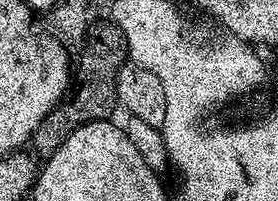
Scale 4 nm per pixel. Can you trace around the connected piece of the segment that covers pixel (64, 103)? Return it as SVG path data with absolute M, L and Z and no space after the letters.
M109 20L97 22L95 21L87 29L84 41L81 43L81 45L83 44L82 56L79 64L78 61L76 64L77 82L79 78L78 87L76 87L76 82L73 89L63 97L57 106L52 108L52 112L48 112L48 116L44 116L44 120L40 120L40 124L36 128L32 139L32 150L35 155L54 154L56 148L60 148L60 144L64 144L67 136L76 132L76 128L89 122L107 121L111 117L110 113L118 106L116 79L120 68L127 65L128 62L124 32L120 32L120 28Z

